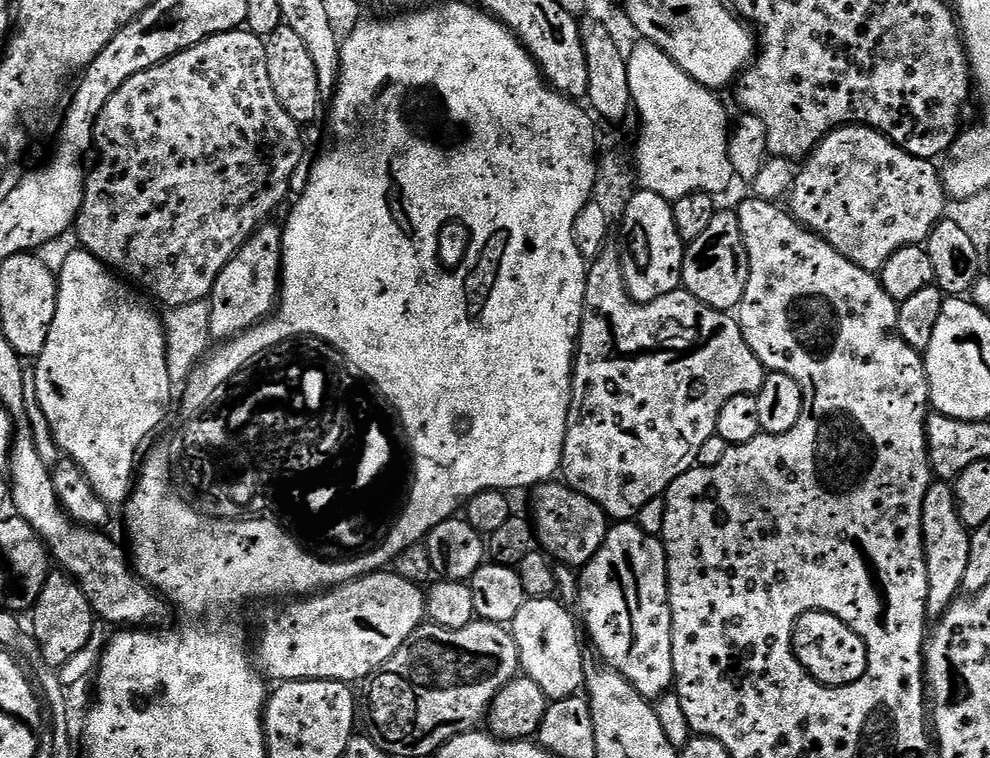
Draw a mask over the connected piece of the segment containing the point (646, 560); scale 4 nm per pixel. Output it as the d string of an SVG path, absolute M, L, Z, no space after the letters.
M616 522L611 525L594 558L578 572L580 578L579 619L583 631L592 639L601 661L618 670L638 694L656 702L674 684L672 657L672 611L668 601L668 559L660 536L646 534L636 522Z

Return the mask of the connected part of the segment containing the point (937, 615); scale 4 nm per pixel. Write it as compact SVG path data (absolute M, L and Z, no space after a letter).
M933 482L926 490L926 498L922 502L922 534L928 575L928 620L935 622L944 617L948 607L961 595L962 577L970 554L970 530L958 514L956 493L951 483Z

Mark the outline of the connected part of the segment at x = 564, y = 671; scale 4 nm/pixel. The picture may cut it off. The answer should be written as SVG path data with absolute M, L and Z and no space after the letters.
M528 598L522 610L514 614L510 625L514 642L518 642L523 675L542 686L542 694L546 694L549 702L570 698L584 688L586 657L580 645L582 632L577 617L573 613L572 617L567 611L571 612L559 599Z

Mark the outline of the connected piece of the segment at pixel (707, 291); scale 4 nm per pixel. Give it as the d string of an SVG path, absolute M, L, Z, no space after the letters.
M718 210L710 226L706 226L705 232L698 234L698 238L694 238L687 245L684 253L683 291L719 312L731 313L739 309L746 294L747 281L748 255L742 238L742 226L735 211Z

